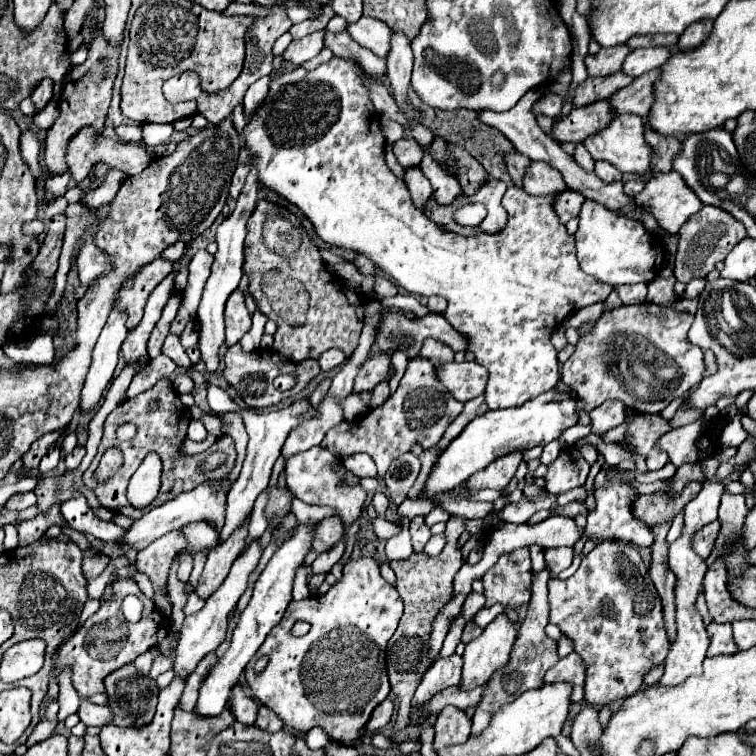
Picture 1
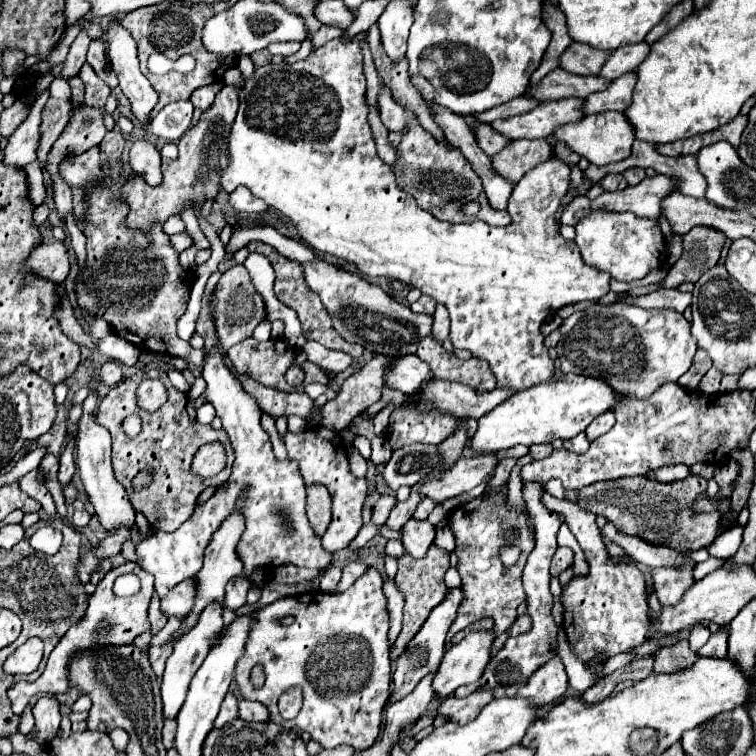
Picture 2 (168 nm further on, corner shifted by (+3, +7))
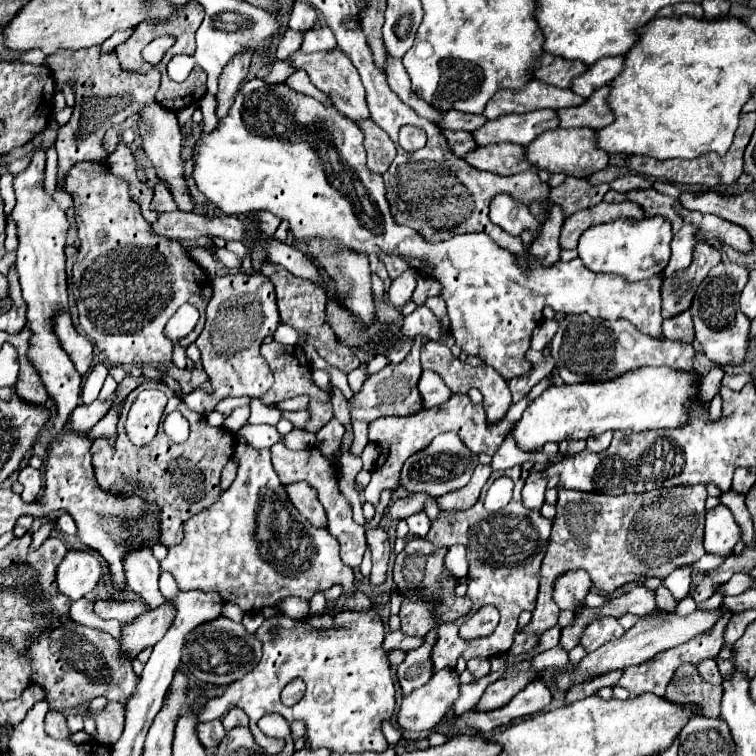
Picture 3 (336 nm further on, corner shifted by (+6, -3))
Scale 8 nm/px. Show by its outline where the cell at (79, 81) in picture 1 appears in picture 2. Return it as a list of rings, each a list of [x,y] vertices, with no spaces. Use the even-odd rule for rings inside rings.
[[[89,148],[79,156],[67,156],[67,160],[59,164],[59,176],[63,176],[69,186],[83,186],[89,190],[89,212],[83,230],[87,236],[87,272],[77,288],[79,306],[107,320],[117,336],[141,350],[179,356],[189,364],[201,366],[203,350],[193,350],[191,344],[177,336],[175,328],[187,308],[185,294],[193,274],[181,270],[179,254],[171,248],[163,228],[155,226],[151,232],[133,232],[125,228],[127,204],[117,202],[109,188],[95,186],[101,178],[99,164],[99,148]]]

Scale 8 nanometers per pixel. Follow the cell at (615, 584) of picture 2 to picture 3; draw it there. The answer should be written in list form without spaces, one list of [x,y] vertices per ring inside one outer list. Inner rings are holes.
[[[600,618],[596,622],[592,622],[590,626],[586,626],[580,644],[586,648],[586,652],[592,652],[596,648],[600,648],[602,644],[616,640],[624,634],[624,628],[618,624],[616,618]]]

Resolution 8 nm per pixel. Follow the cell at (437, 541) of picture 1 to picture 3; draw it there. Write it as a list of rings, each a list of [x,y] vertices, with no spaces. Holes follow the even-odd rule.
[[[452,546],[448,556],[446,556],[446,568],[450,572],[456,574],[464,574],[464,578],[468,576],[468,560],[466,560],[466,550],[464,546]]]

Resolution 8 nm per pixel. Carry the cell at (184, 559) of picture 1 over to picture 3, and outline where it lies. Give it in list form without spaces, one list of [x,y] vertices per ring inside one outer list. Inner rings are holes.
[[[236,436],[232,458],[240,462],[232,486],[214,506],[186,522],[184,540],[168,548],[168,556],[162,560],[162,570],[174,576],[178,588],[216,590],[224,602],[240,606],[242,612],[258,612],[288,596],[310,600],[318,590],[340,584],[346,594],[342,610],[370,610],[370,598],[358,592],[354,570],[342,562],[336,538],[326,528],[312,526],[288,500],[284,484],[272,468],[270,450],[254,450]]]

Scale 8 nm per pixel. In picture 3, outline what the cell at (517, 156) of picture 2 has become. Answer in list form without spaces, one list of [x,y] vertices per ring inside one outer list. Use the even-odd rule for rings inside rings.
[[[492,144],[492,146],[478,146],[472,154],[466,154],[464,160],[472,164],[476,170],[492,172],[498,176],[512,176],[524,170],[530,170],[528,162],[524,160],[524,146],[518,144]]]

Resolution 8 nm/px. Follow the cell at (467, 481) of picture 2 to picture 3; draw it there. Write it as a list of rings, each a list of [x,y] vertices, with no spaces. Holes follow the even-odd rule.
[[[410,494],[408,498],[400,498],[396,500],[386,512],[384,516],[388,516],[390,520],[402,520],[408,518],[410,514],[416,514],[422,510],[424,500],[432,500],[428,494]]]

